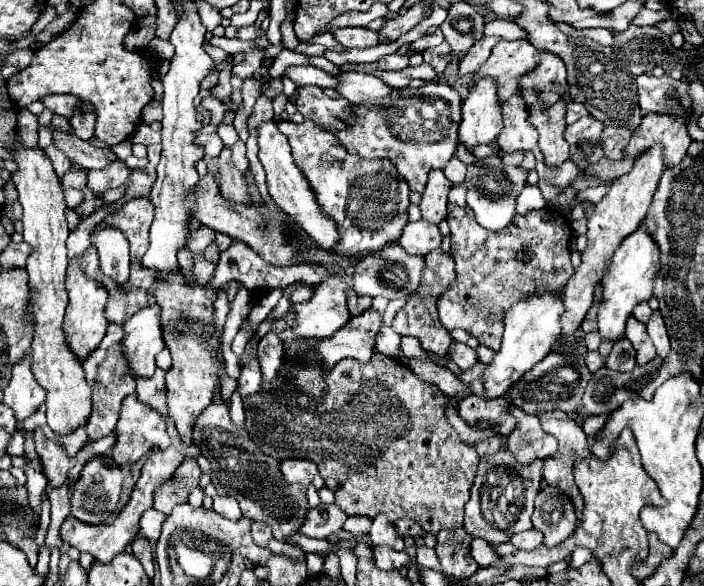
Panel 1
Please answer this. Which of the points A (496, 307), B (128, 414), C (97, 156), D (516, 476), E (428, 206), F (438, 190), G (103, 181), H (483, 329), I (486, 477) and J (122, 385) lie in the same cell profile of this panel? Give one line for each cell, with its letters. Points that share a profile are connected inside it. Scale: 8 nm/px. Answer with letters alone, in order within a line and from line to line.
A H
B
C
D I
E F
G
J

